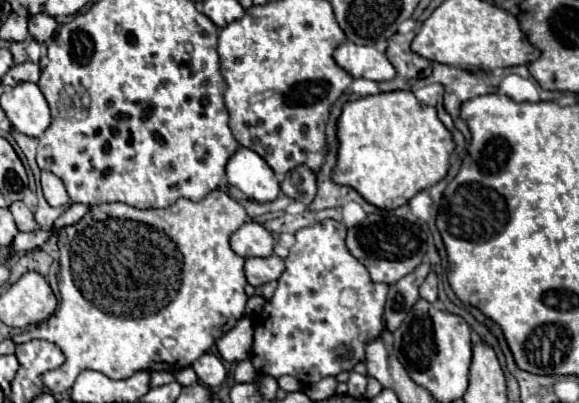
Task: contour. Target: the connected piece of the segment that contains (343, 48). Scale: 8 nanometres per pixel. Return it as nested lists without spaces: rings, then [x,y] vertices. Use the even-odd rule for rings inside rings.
[[[347,41],[337,47],[335,61],[353,77],[373,81],[391,81],[395,77],[395,67],[375,45],[355,45]]]

